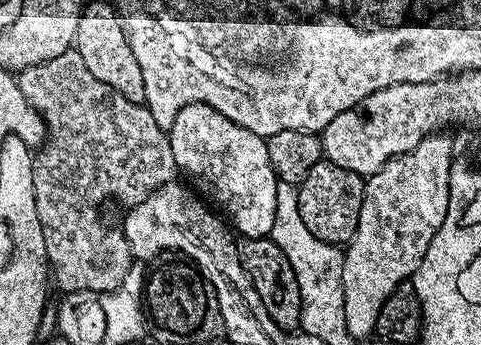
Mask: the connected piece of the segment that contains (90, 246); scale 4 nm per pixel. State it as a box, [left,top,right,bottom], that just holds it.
[16,48,176,296]

